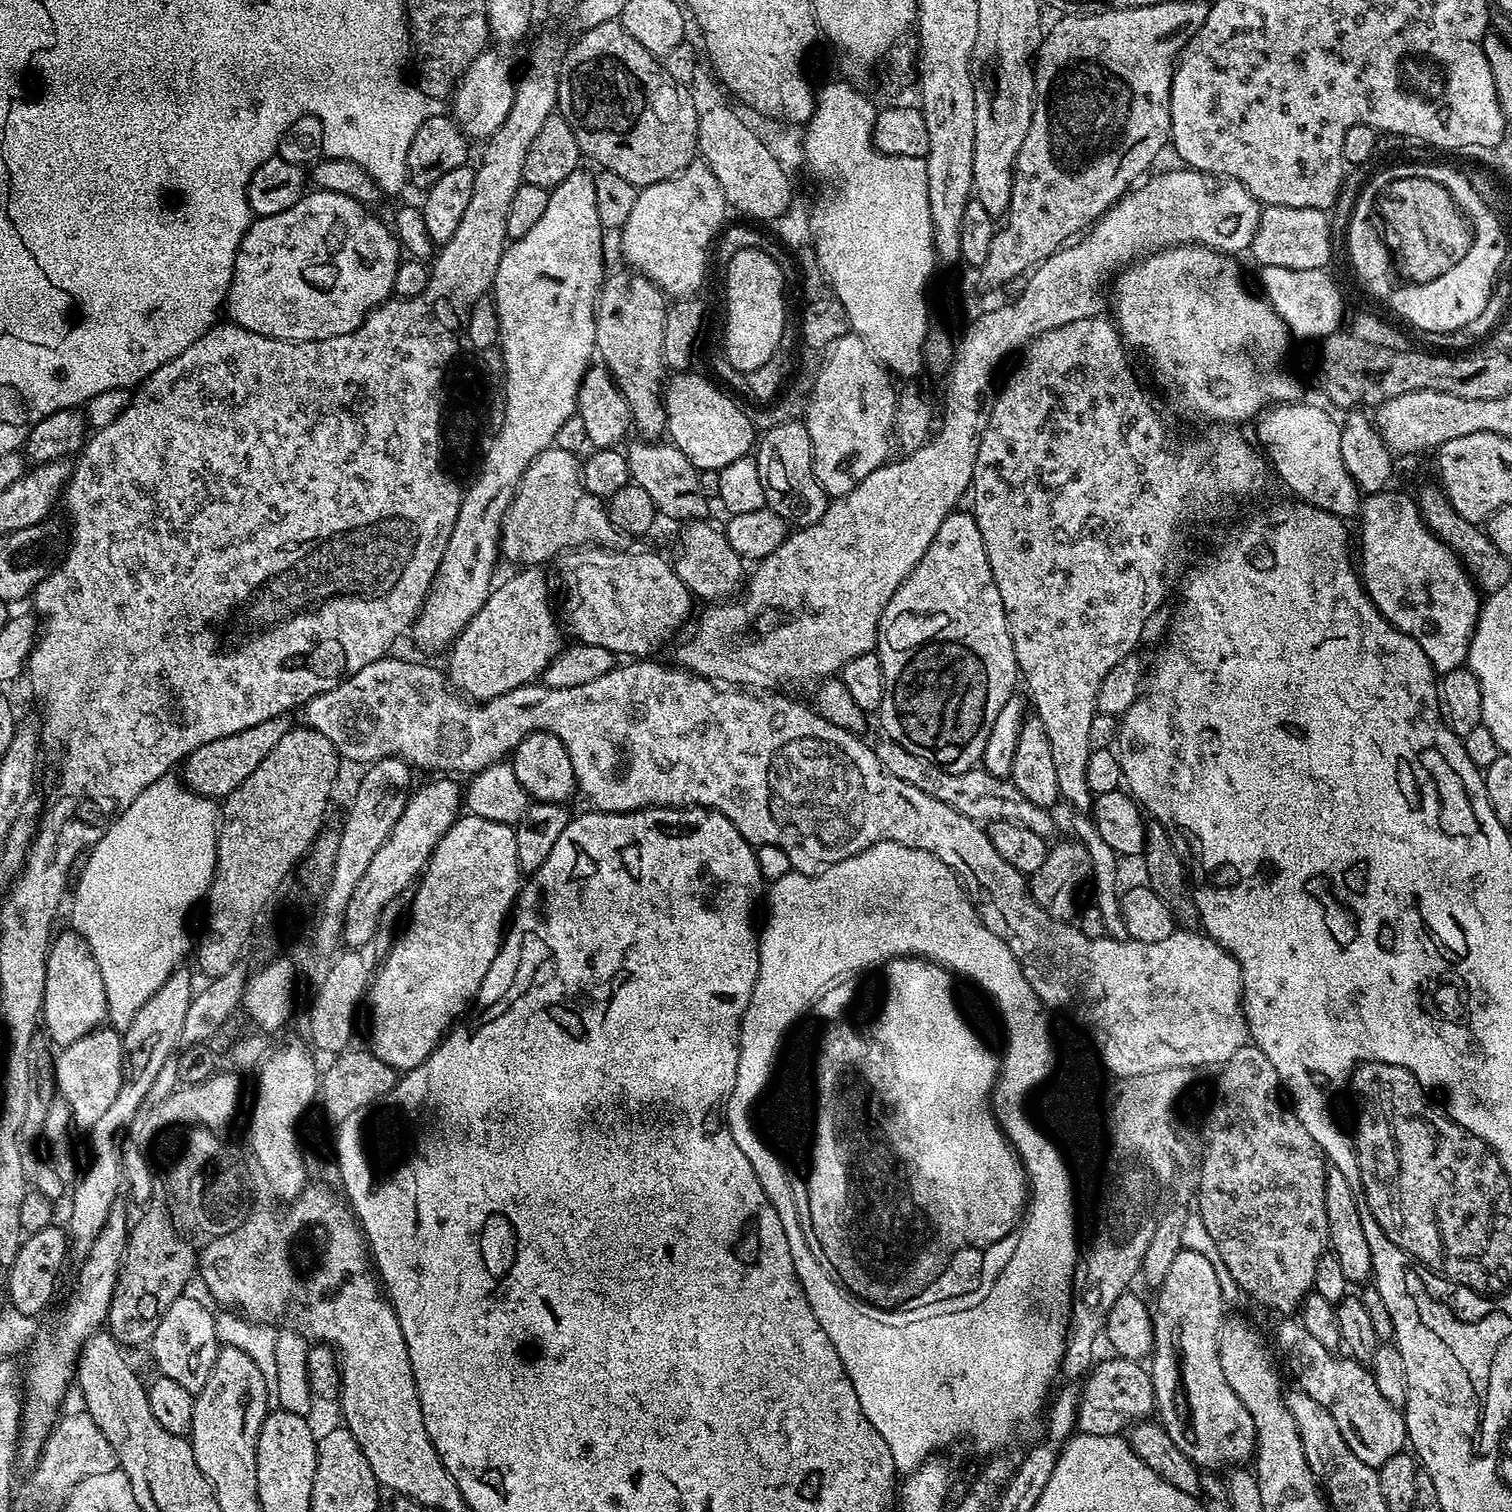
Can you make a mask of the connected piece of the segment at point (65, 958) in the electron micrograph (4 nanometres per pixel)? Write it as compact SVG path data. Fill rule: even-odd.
M67 930L55 937L48 946L46 962L46 986L44 987L43 1027L48 1027L48 1036L56 1046L72 1044L86 1033L105 1023L108 1015L106 1002L105 973L98 970L96 953L81 938L79 931Z

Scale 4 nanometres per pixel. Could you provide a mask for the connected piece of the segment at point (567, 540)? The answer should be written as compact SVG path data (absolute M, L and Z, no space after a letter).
M555 446L547 448L526 470L522 482L516 491L516 497L504 516L504 526L500 530L500 551L503 559L513 560L516 566L544 566L547 560L555 561L561 554L585 546L612 546L617 542L618 529L612 523L609 509L601 497L595 496L584 485L581 465L570 450Z

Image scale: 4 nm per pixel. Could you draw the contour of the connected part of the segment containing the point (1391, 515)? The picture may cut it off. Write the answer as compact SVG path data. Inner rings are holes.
M1390 491L1374 492L1363 497L1358 572L1365 592L1379 612L1399 632L1414 638L1414 642L1422 646L1426 658L1430 658L1437 673L1445 674L1461 667L1468 659L1468 643L1472 641L1476 619L1480 617L1482 596L1460 557L1424 524L1417 501L1411 495L1408 497Z

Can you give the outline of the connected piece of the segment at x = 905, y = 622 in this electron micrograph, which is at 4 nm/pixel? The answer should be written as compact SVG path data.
M953 510L948 513L942 526L938 526L938 534L934 534L934 542L930 542L930 546L924 557L918 562L918 566L914 566L912 573L902 582L902 586L898 586L898 590L890 598L880 619L880 630L875 646L884 675L884 698L878 709L880 724L884 727L883 735L889 740L898 742L906 750L910 750L910 754L918 754L918 758L926 758L951 772L965 772L981 763L981 756L987 744L987 738L990 736L991 727L994 726L995 719L998 717L998 712L1017 691L1016 680L1018 684L1014 642L1010 638L1010 626L1006 622L1002 594L994 582L994 574L990 570L990 558L986 558L982 530L978 530L978 522L971 511L960 511Z

